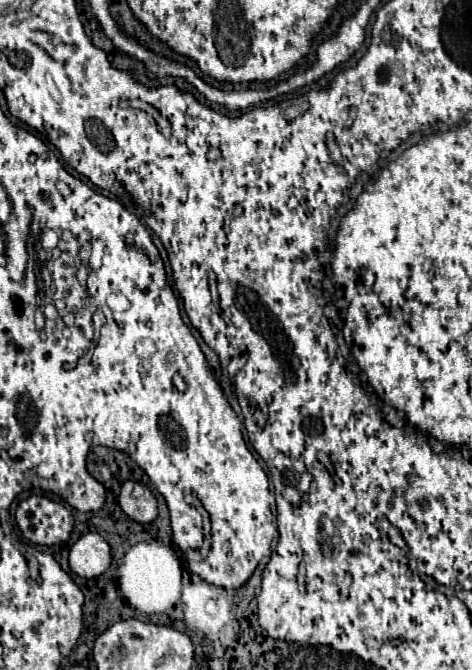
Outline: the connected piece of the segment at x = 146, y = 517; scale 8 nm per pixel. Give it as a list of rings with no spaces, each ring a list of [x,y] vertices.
[[[126,481],[122,485],[122,493],[120,493],[120,507],[122,511],[132,517],[134,521],[138,523],[152,523],[158,515],[158,509],[156,509],[156,497],[152,495],[150,489],[146,489],[146,493],[142,497],[134,497],[132,495],[132,489],[134,489],[134,481]]]

